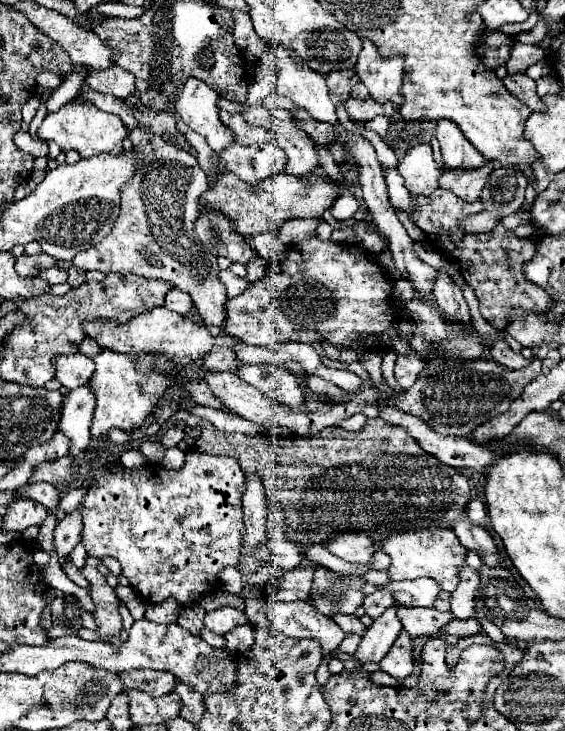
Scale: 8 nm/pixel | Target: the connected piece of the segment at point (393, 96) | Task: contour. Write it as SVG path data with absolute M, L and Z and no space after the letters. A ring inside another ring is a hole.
M363 40L363 50L357 58L357 76L369 88L369 96L377 102L401 104L401 80L403 80L403 56L381 60L375 44Z

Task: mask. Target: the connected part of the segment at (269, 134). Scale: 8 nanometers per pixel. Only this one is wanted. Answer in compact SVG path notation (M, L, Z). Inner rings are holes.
M223 110L221 120L233 130L235 142L239 142L239 144L255 144L255 142L273 142L275 140L273 130L257 128L257 126L245 122L241 114L229 114Z

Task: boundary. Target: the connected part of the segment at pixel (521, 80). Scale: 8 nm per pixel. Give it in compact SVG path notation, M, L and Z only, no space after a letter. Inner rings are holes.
M507 74L503 78L505 88L511 96L515 96L519 102L527 104L533 112L543 112L545 104L541 104L541 98L535 92L535 82L527 74Z

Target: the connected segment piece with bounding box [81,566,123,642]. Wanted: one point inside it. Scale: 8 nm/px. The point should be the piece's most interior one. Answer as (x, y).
(107, 616)

